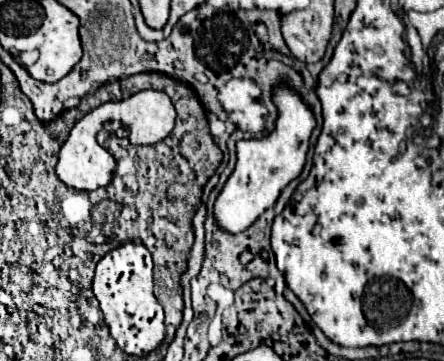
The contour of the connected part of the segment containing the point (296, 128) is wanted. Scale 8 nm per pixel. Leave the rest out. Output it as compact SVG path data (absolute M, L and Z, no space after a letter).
M280 82L272 88L272 102L278 110L274 130L262 138L236 142L236 166L214 202L214 222L228 234L238 234L252 226L264 210L274 206L282 188L290 180L298 178L304 168L308 140L316 126L314 112L286 82Z

